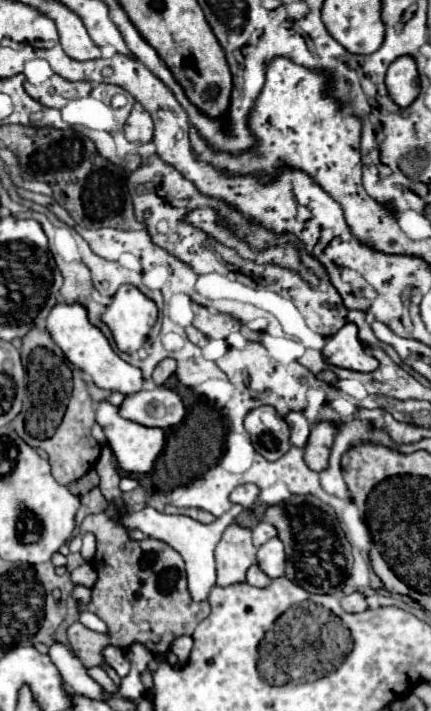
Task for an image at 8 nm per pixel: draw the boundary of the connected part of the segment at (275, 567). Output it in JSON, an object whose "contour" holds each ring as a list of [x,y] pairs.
{"contour":[[[278,538],[268,540],[258,548],[258,566],[268,578],[278,578],[284,576],[284,566],[286,566],[286,556],[284,556],[284,544]]]}

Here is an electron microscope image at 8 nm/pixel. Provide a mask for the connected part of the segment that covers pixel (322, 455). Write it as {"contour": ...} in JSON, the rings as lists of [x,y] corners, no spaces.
{"contour":[[[318,422],[312,426],[308,444],[304,448],[304,460],[312,470],[320,472],[328,468],[332,440],[334,440],[334,426],[330,422]]]}

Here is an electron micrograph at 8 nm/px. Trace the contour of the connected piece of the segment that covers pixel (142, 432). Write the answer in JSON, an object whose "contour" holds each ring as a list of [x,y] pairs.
{"contour":[[[102,400],[96,408],[96,422],[102,426],[102,430],[108,438],[108,444],[110,444],[122,470],[126,470],[126,472],[148,472],[154,466],[154,460],[158,458],[160,450],[164,448],[164,430],[140,426],[138,422],[126,420],[116,412],[116,408],[118,406],[110,404],[108,400]]]}

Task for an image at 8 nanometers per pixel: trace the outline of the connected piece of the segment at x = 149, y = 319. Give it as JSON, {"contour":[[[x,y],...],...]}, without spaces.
{"contour":[[[122,284],[114,294],[112,304],[102,314],[102,322],[108,324],[116,346],[128,354],[144,346],[156,318],[158,308],[154,300],[132,284]]]}

